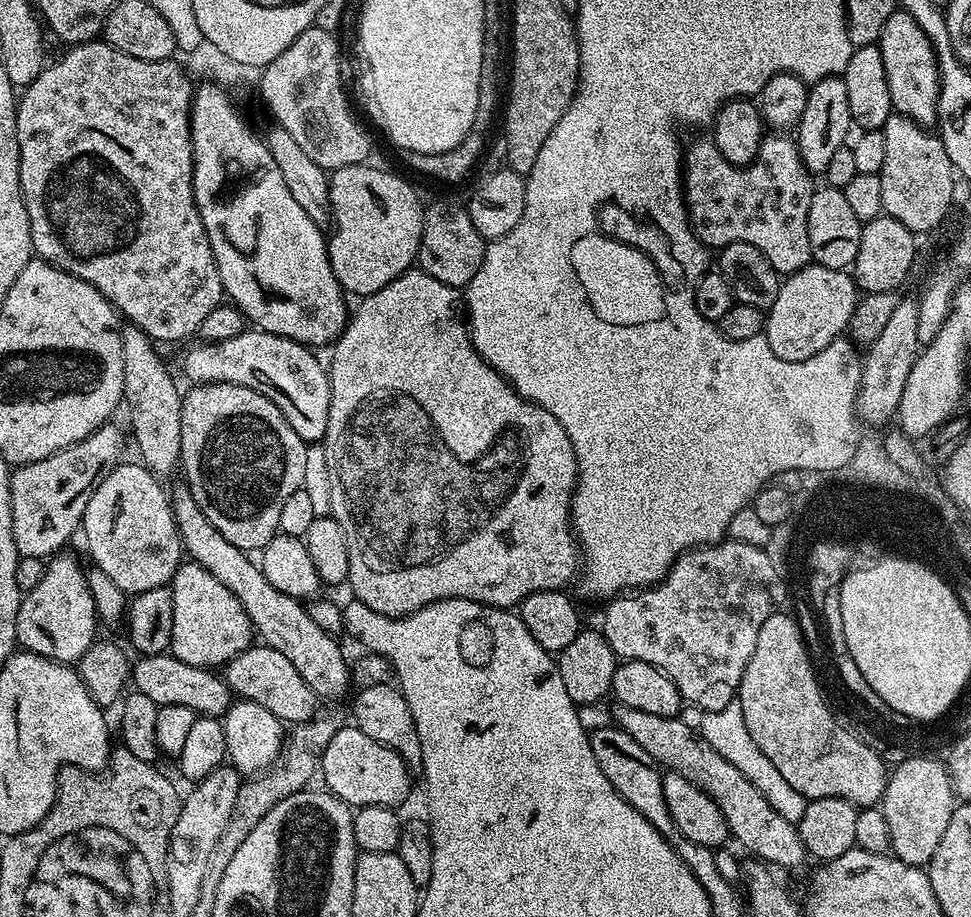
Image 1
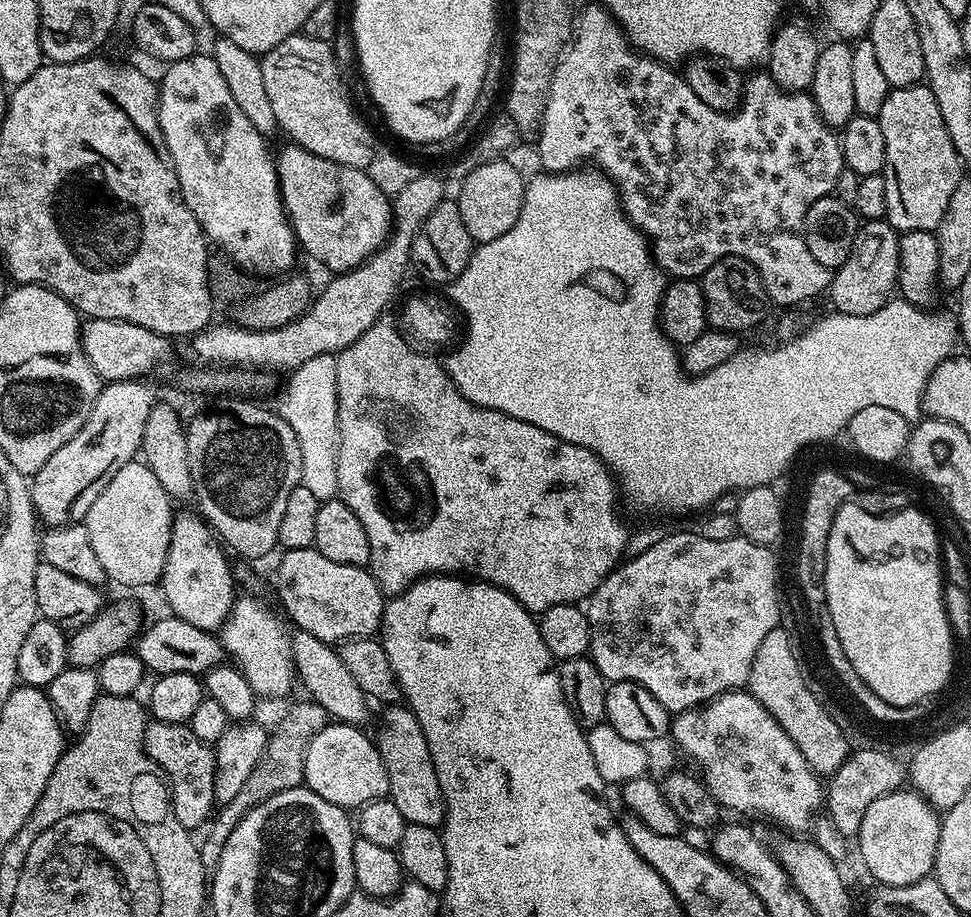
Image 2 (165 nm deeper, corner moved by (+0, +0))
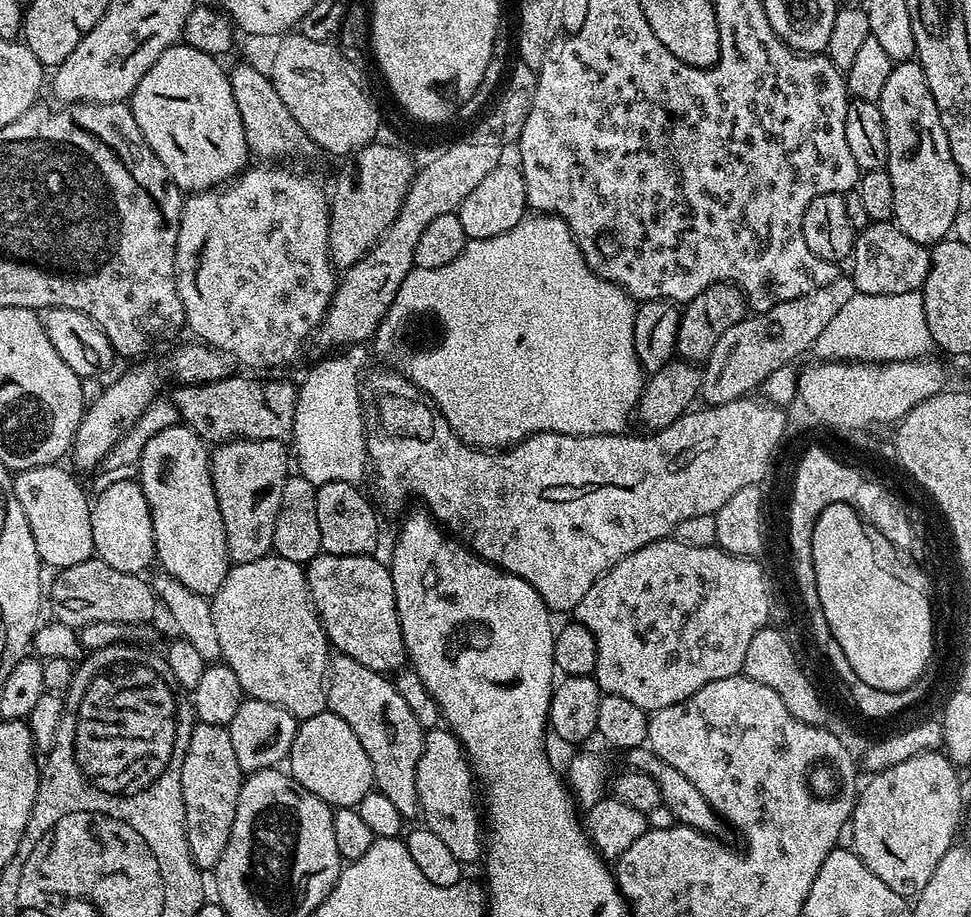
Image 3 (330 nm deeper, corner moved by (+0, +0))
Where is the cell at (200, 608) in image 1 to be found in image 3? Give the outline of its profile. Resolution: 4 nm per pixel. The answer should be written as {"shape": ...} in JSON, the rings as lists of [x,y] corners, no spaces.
{"shape":[[[177,423],[154,434],[142,450],[138,463],[138,482],[154,522],[156,560],[182,586],[211,598],[222,586],[230,561],[226,546],[226,530],[218,498],[214,494],[210,448],[198,432]]]}

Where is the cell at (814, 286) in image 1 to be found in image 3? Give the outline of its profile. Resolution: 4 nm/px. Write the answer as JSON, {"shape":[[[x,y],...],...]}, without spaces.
{"shape":[[[872,222],[859,231],[855,237],[852,255],[850,257],[850,275],[859,294],[906,294],[920,292],[926,282],[926,274],[930,274],[932,253],[927,247],[914,238],[906,238],[902,230],[892,222]]]}

